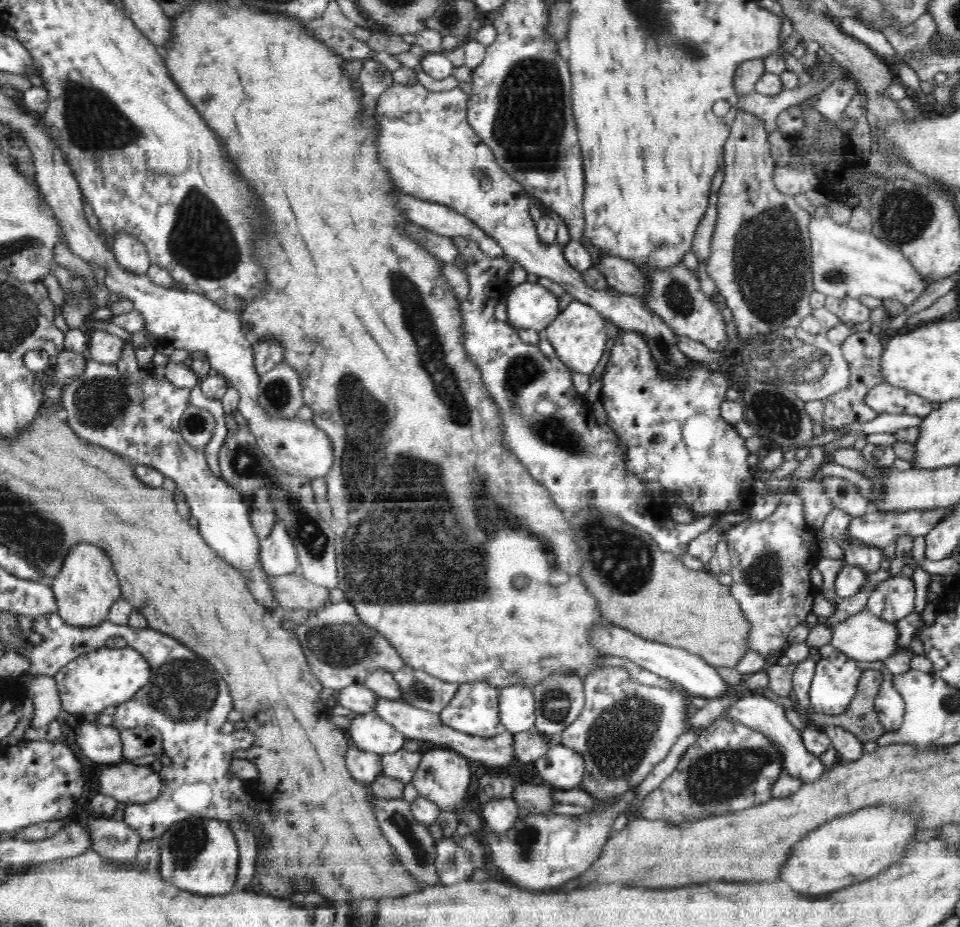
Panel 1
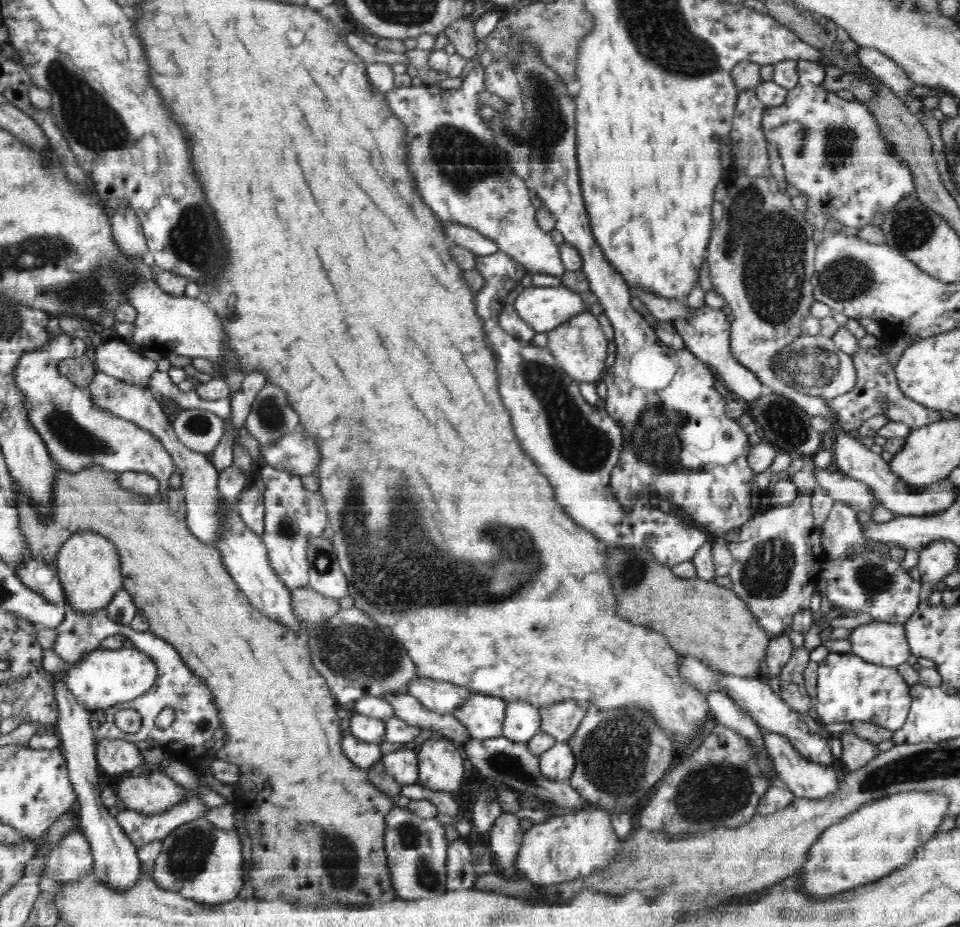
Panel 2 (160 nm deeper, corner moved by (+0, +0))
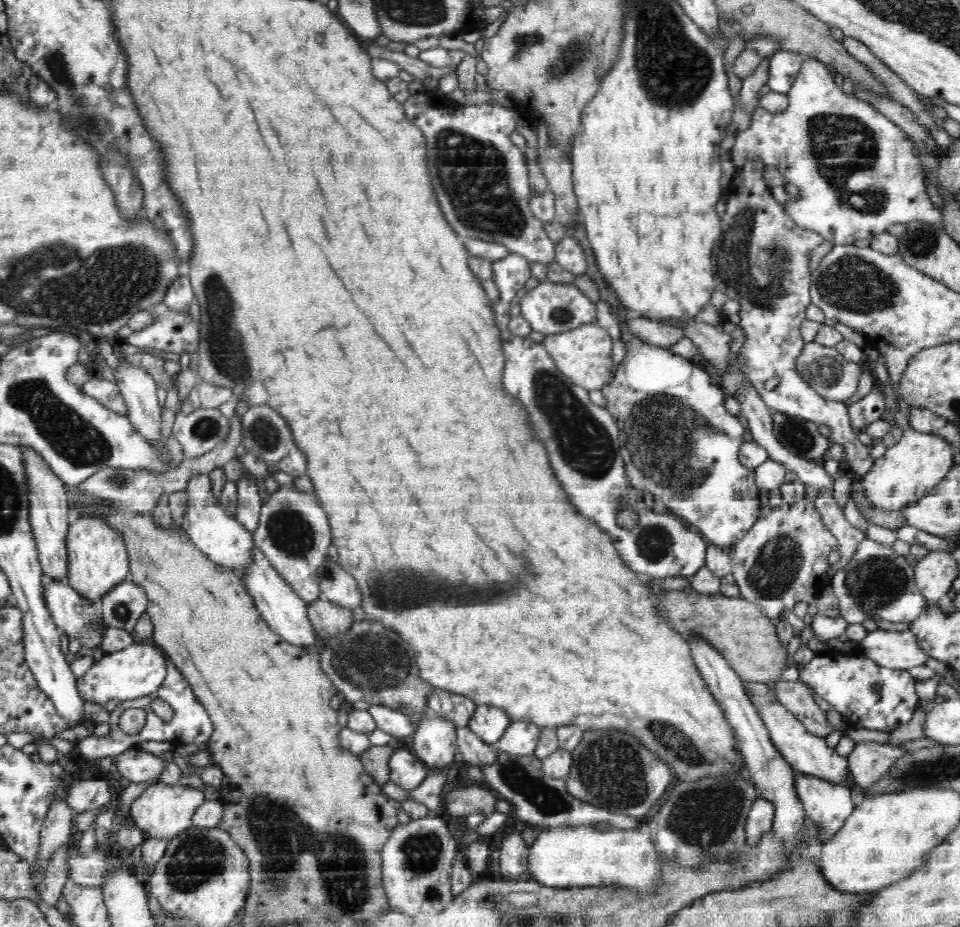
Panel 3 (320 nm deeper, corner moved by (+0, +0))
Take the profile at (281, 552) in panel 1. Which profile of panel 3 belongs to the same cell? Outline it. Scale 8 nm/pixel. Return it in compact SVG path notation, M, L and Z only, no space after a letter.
M270 469L269 475L279 484L279 489L268 495L261 506L260 520L253 530L255 548L260 548L266 558L273 564L278 574L307 604L322 598L319 588L318 569L324 564L328 548L332 543L331 528L326 518L326 511L320 506L315 493L300 493L294 487L294 477L280 470Z

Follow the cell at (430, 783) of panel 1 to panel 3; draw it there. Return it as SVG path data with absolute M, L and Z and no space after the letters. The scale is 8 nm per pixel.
M426 711L412 735L412 750L430 772L446 771L458 752L456 725Z

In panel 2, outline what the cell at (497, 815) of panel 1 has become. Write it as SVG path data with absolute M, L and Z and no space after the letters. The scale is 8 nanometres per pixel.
M502 813L489 831L489 845L502 870L507 872L514 867L524 832L512 813Z

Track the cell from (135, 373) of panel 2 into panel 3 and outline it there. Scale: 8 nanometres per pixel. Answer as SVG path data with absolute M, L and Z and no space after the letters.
M121 359L121 365L114 371L116 377L116 383L124 402L126 403L125 415L130 419L133 427L146 438L148 442L156 442L160 440L162 436L162 406L158 402L156 392L158 392L158 386L152 377L138 367L132 367L130 364L125 364Z

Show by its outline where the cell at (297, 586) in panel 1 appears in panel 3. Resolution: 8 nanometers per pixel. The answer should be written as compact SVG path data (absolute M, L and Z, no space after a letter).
M324 598L314 600L307 607L308 618L319 638L328 640L338 636L339 633L346 632L355 621L351 610Z

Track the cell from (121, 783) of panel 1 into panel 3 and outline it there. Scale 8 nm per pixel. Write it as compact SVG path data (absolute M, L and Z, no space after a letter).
M152 784L146 792L132 804L132 818L138 829L146 833L147 838L174 838L193 826L192 818L206 801L204 792L197 784L188 786L169 786L168 784Z

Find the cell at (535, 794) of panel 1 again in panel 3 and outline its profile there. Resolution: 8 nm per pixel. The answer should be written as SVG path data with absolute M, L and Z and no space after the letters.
M474 785L456 788L444 795L445 817L468 817L473 813L490 816L496 812L499 796L490 788Z

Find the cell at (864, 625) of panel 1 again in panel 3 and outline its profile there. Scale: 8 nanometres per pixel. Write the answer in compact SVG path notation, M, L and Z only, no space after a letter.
M909 629L870 631L860 642L858 652L874 660L876 664L896 670L909 670L913 666L926 664L928 655L922 652L918 639Z

